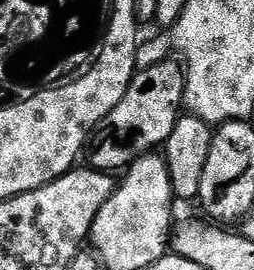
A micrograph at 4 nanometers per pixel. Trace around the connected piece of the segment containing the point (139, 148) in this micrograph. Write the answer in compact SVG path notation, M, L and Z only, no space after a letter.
M166 58L155 66L140 69L127 94L123 94L123 102L97 124L87 152L88 163L110 174L116 173L116 168L128 169L141 156L150 155L156 144L163 146L169 141L171 130L175 130L175 122L182 115L184 102L185 69L176 59Z

